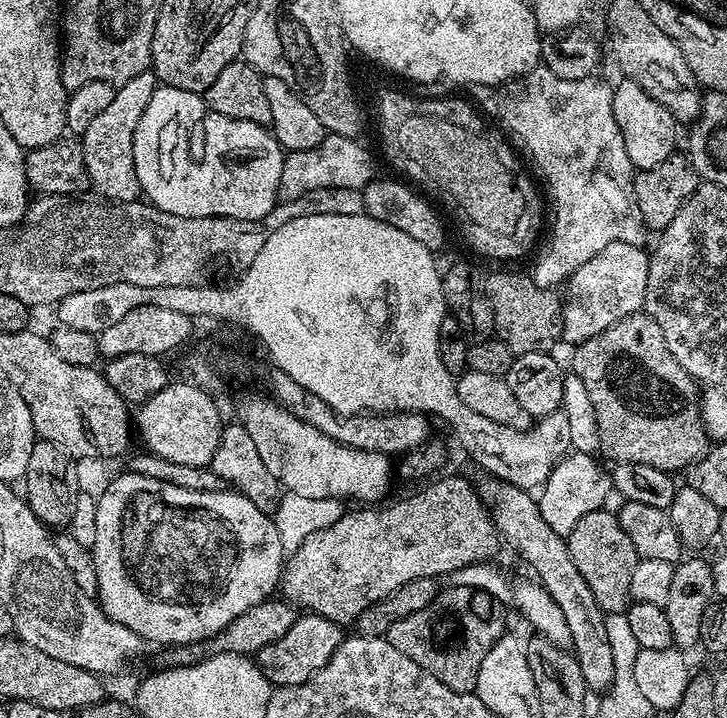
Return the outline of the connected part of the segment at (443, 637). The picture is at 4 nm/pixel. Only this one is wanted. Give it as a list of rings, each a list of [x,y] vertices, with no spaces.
[[[466,586],[445,589],[426,610],[418,610],[418,614],[410,614],[410,618],[394,622],[386,638],[394,650],[402,650],[406,658],[418,662],[422,670],[434,674],[434,678],[450,686],[450,690],[475,693],[482,658],[486,658],[490,646],[506,632],[504,612],[500,609],[503,607],[485,592]]]

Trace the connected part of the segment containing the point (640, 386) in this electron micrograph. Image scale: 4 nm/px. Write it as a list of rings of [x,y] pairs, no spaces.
[[[643,310],[635,312],[614,322],[614,326],[606,326],[606,330],[602,330],[602,334],[594,334],[594,338],[586,338],[586,342],[575,345],[573,352],[576,353],[572,356],[571,371],[578,378],[582,378],[582,382],[586,386],[586,394],[590,394],[590,402],[594,405],[594,415],[598,418],[600,446],[603,455],[608,455],[612,462],[642,462],[642,466],[658,466],[658,470],[663,472],[680,474],[680,471],[683,473],[685,470],[691,469],[693,464],[699,462],[707,454],[710,437],[700,420],[698,392],[696,396],[697,381],[693,380],[692,375],[684,369],[682,362],[678,362],[678,358],[674,358],[674,354],[670,354],[670,346],[666,346],[666,338],[662,338],[662,329],[658,326],[658,322],[654,322],[654,318],[648,316],[647,312]]]

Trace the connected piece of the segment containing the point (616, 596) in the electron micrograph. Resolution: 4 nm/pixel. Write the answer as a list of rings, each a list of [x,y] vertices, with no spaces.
[[[599,508],[586,514],[586,518],[578,518],[578,526],[570,530],[566,539],[570,558],[574,566],[578,566],[586,586],[590,586],[590,594],[594,594],[594,602],[598,602],[598,606],[605,614],[627,613],[628,605],[633,603],[630,582],[638,557],[634,545],[630,543],[630,537],[626,535],[626,530],[622,530],[618,522],[616,512],[608,511]]]

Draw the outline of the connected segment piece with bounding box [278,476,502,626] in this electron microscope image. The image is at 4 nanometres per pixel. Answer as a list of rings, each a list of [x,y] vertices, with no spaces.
[[[444,476],[441,478],[441,480],[435,480],[436,479],[433,479],[431,482],[428,482],[433,482],[433,484],[428,484],[425,486],[424,489],[421,490],[421,492],[414,493],[413,496],[409,498],[409,500],[396,500],[393,502],[392,505],[389,506],[389,508],[364,506],[361,507],[364,508],[361,510],[361,512],[352,512],[352,510],[348,510],[345,511],[344,516],[342,518],[338,518],[338,522],[334,522],[333,524],[331,524],[330,526],[326,526],[325,528],[319,528],[318,530],[314,530],[314,534],[310,534],[306,538],[306,542],[302,542],[302,546],[298,546],[298,550],[292,552],[287,557],[282,573],[282,579],[278,585],[279,591],[282,593],[283,599],[287,600],[289,604],[296,605],[297,609],[303,610],[305,613],[313,612],[314,614],[318,614],[322,618],[330,618],[330,622],[334,622],[335,624],[341,626],[352,626],[355,625],[356,620],[362,614],[362,610],[366,610],[366,606],[374,606],[374,602],[378,602],[382,598],[386,598],[386,594],[394,594],[394,590],[398,590],[398,586],[406,586],[406,582],[414,582],[414,578],[426,578],[427,576],[433,578],[444,578],[447,577],[448,573],[453,572],[454,570],[461,568],[462,566],[470,566],[471,564],[482,564],[491,561],[493,559],[492,555],[494,555],[495,552],[499,550],[499,548],[502,548],[502,541],[499,532],[496,531],[496,524],[492,521],[491,512],[489,512],[487,506],[484,505],[480,500],[480,493],[478,491],[477,485],[473,483],[473,481],[471,484],[471,482],[468,481],[467,478],[464,476]]]

